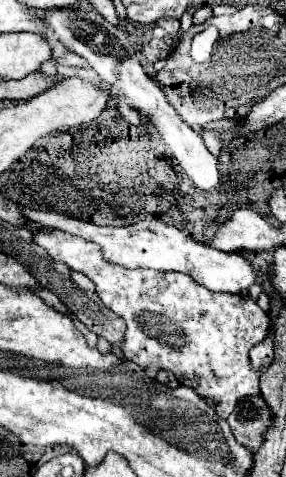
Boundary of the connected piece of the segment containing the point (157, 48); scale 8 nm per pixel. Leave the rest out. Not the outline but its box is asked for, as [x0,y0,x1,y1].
[141,39,171,63]

